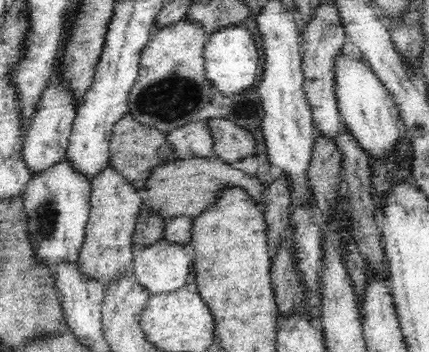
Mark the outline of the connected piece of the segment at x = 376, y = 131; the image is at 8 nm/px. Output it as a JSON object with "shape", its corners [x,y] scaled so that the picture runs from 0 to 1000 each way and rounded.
{"shape":[[[795,148],[783,162],[783,216],[781,216],[786,298],[793,315],[797,349],[807,349],[811,369],[837,401],[837,412],[862,438],[862,446],[874,440],[893,440],[902,423],[916,418],[916,406],[930,389],[930,372],[942,361],[928,304],[923,301],[918,270],[888,236],[888,227],[874,213],[865,188],[851,170],[844,148]]]}

